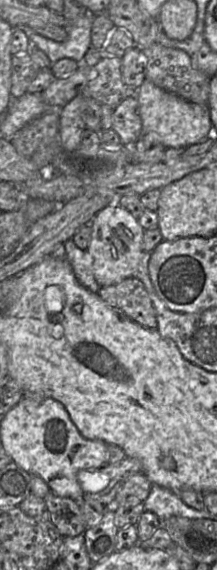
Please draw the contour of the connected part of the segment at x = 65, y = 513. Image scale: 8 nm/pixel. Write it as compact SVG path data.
M51 490L44 501L52 522L63 537L75 537L86 531L87 525L78 502L69 497L59 497Z

